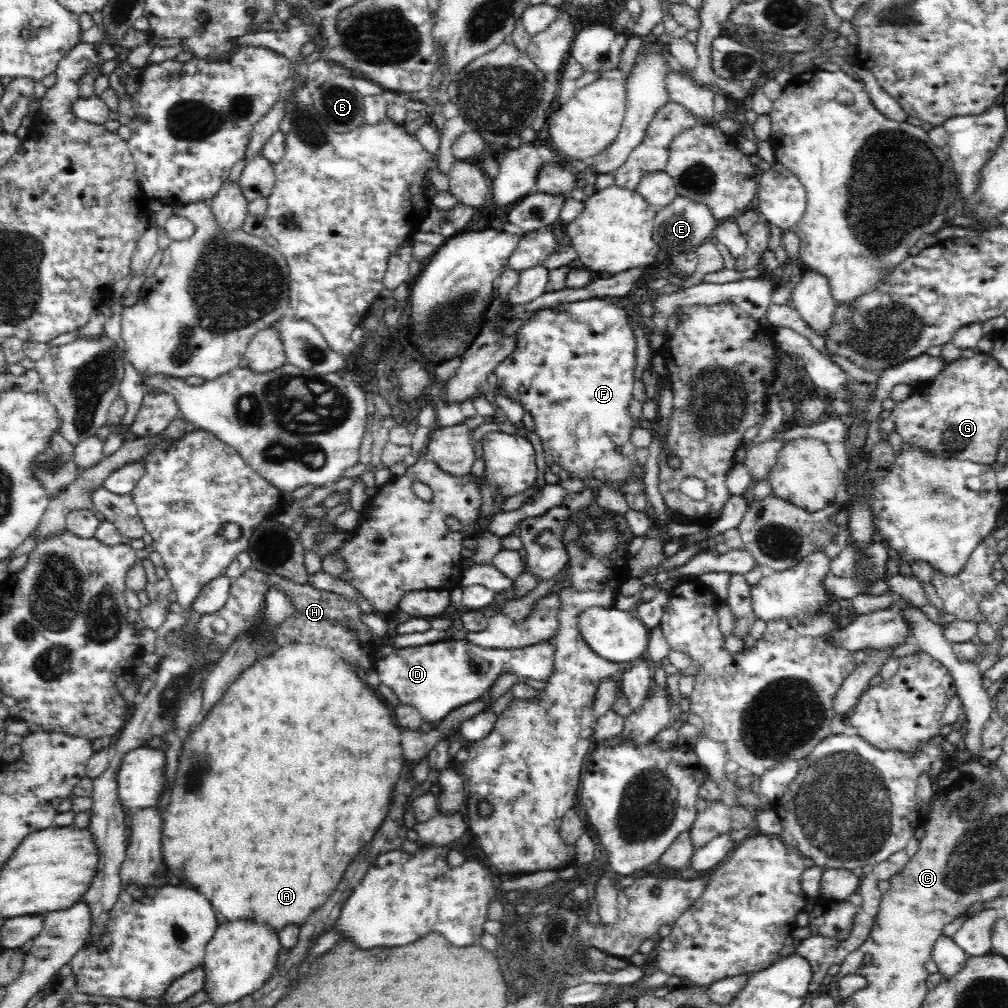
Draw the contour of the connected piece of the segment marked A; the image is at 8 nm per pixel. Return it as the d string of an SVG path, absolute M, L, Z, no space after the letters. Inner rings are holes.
M290 642L286 646L282 646L272 651L270 658L260 657L258 662L254 662L248 670L244 670L240 677L232 683L232 686L225 692L224 697L209 711L209 714L204 718L201 724L192 726L188 731L188 736L183 742L181 748L181 756L179 759L180 766L178 766L178 772L176 772L176 784L172 788L172 796L170 796L170 806L166 808L164 812L164 832L162 832L162 856L164 856L164 862L166 866L170 868L172 874L176 874L188 888L194 888L196 892L202 892L210 902L212 902L212 908L222 914L228 922L236 922L236 920L242 920L242 922L264 922L264 924L280 932L284 926L288 924L296 924L296 926L302 926L302 922L318 906L322 906L328 898L328 894L334 892L334 888L338 886L338 882L342 880L342 874L346 870L346 866L356 858L356 854L362 850L362 846L366 846L372 836L376 834L376 830L380 828L380 824L384 822L386 814L388 814L388 804L390 804L390 796L392 796L392 790L394 790L394 784L396 780L400 778L400 772L402 772L402 764L404 764L404 758L402 758L402 748L400 748L400 728L396 724L396 720L392 718L392 714L388 712L388 708L380 702L380 698L356 676L354 668L350 666L349 662L344 662L343 658L340 658L333 650L329 648L318 646L315 644L308 644L307 642Z

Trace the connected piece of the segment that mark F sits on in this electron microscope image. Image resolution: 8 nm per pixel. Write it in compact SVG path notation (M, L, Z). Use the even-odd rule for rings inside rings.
M590 298L535 311L516 331L517 348L495 368L499 394L511 401L517 400L530 412L545 454L550 454L554 463L567 470L570 479L599 479L624 495L620 493L622 482L632 473L644 476L643 467L636 463L634 451L629 448L630 432L638 424L631 419L634 415L631 398L635 384L636 340L626 311L606 299ZM616 446L627 448L617 452Z

